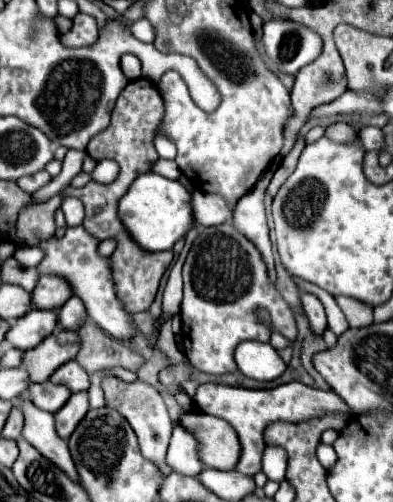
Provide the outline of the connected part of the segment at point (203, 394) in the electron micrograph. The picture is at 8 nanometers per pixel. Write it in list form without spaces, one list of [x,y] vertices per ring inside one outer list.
[[[298,381],[278,385],[274,389],[244,389],[244,387],[230,387],[230,385],[218,385],[218,383],[204,383],[196,389],[192,401],[198,407],[198,411],[216,415],[234,427],[240,447],[242,447],[240,461],[234,471],[238,471],[246,477],[254,477],[258,471],[262,471],[262,455],[264,455],[262,449],[266,449],[264,441],[262,441],[262,431],[268,423],[278,421],[278,419],[298,423],[298,421],[312,419],[316,415],[336,413],[350,415],[346,403],[342,403],[342,399],[334,391],[312,389]]]

